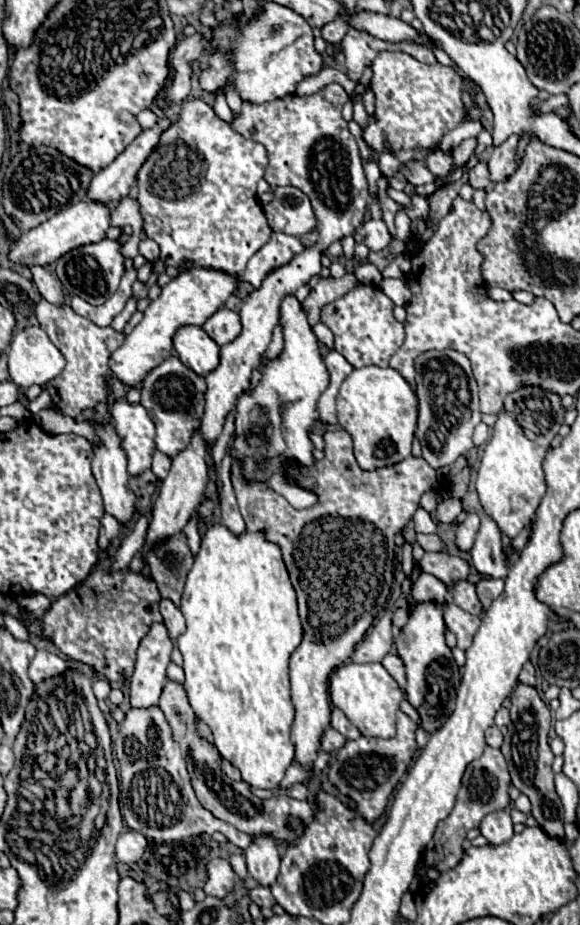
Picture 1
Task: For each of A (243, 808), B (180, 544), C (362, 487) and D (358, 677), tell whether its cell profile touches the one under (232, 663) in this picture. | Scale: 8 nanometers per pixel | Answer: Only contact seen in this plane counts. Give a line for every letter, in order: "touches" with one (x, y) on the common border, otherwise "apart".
A: touches (189, 701)
B: touches (184, 582)
C: touches (301, 629)
D: apart

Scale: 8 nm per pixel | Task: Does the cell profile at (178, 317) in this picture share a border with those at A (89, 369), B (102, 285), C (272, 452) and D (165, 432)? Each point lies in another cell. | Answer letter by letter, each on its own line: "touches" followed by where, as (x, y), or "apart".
A: touches (109, 368)
B: apart
C: apart
D: touches (156, 367)

